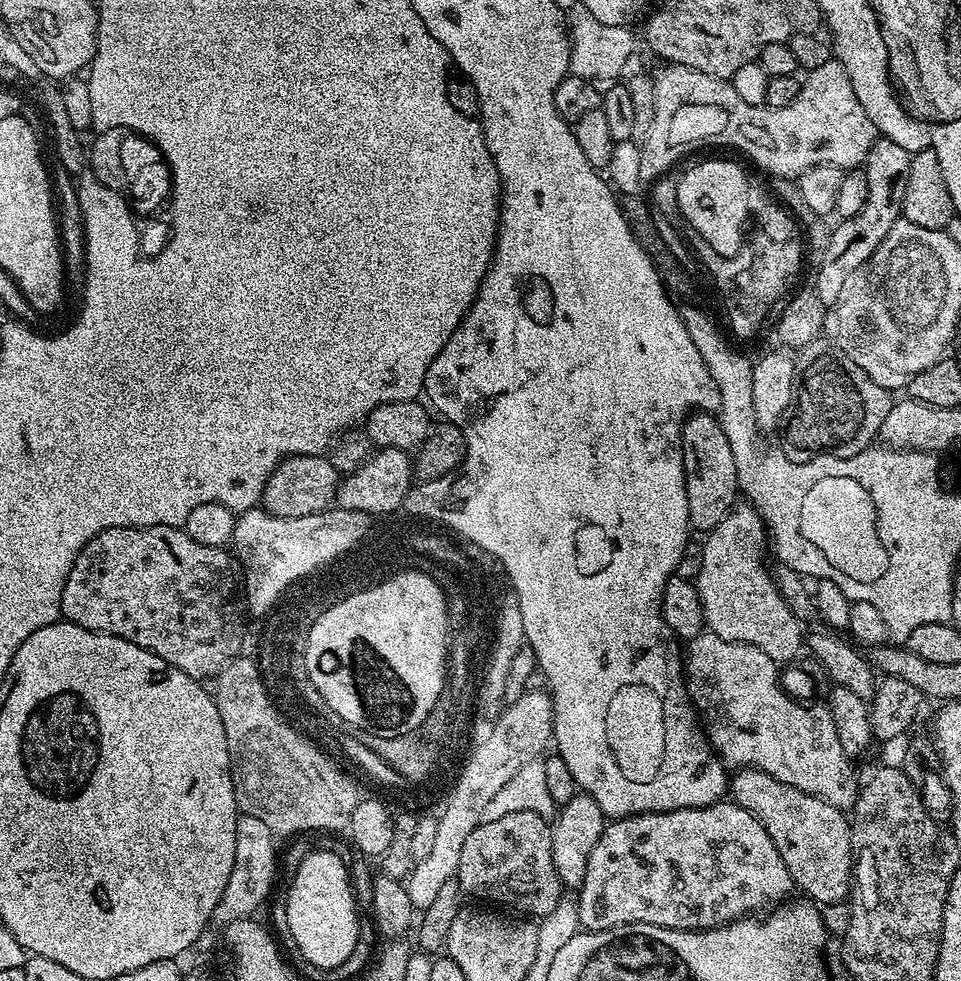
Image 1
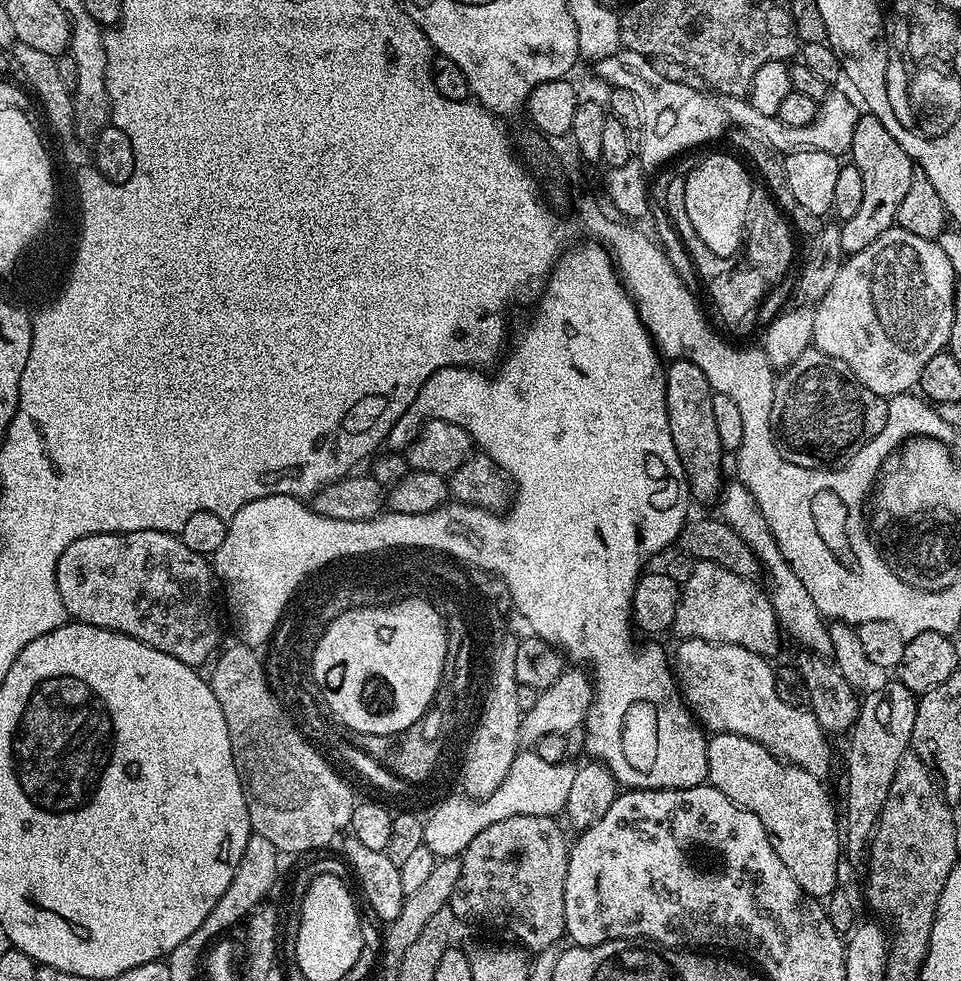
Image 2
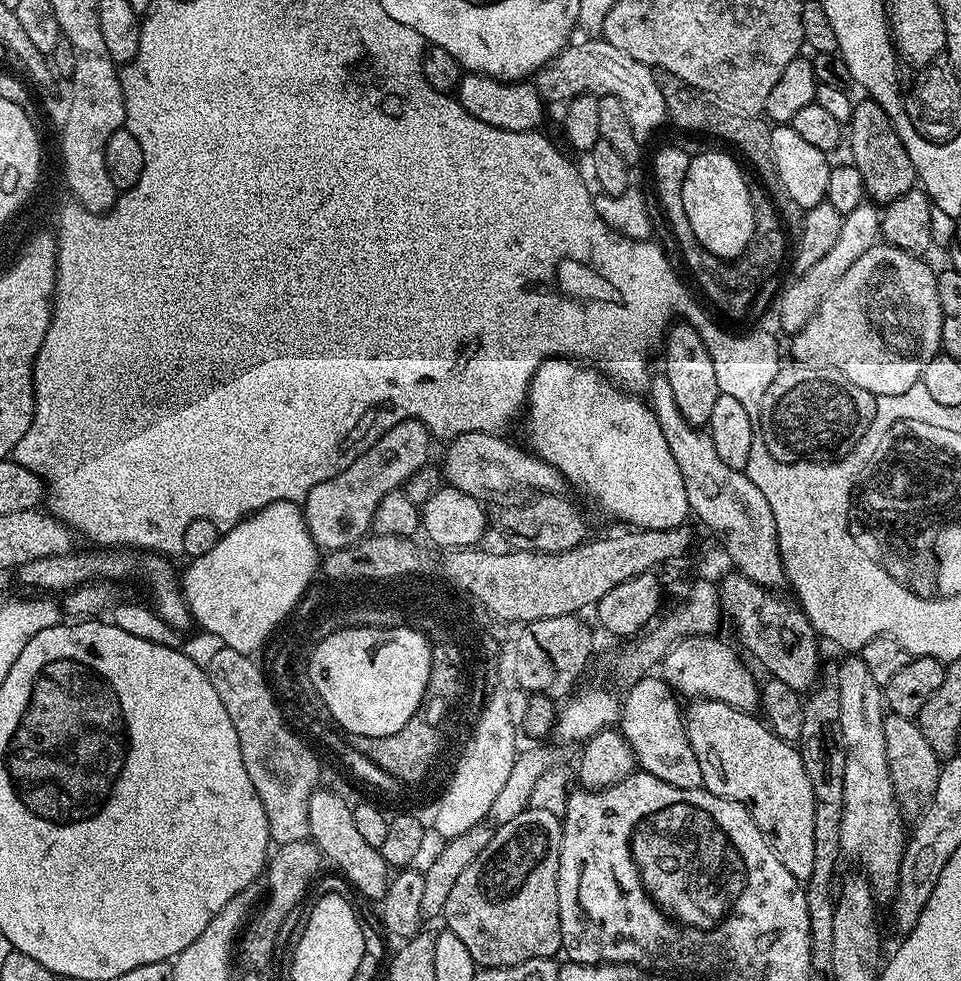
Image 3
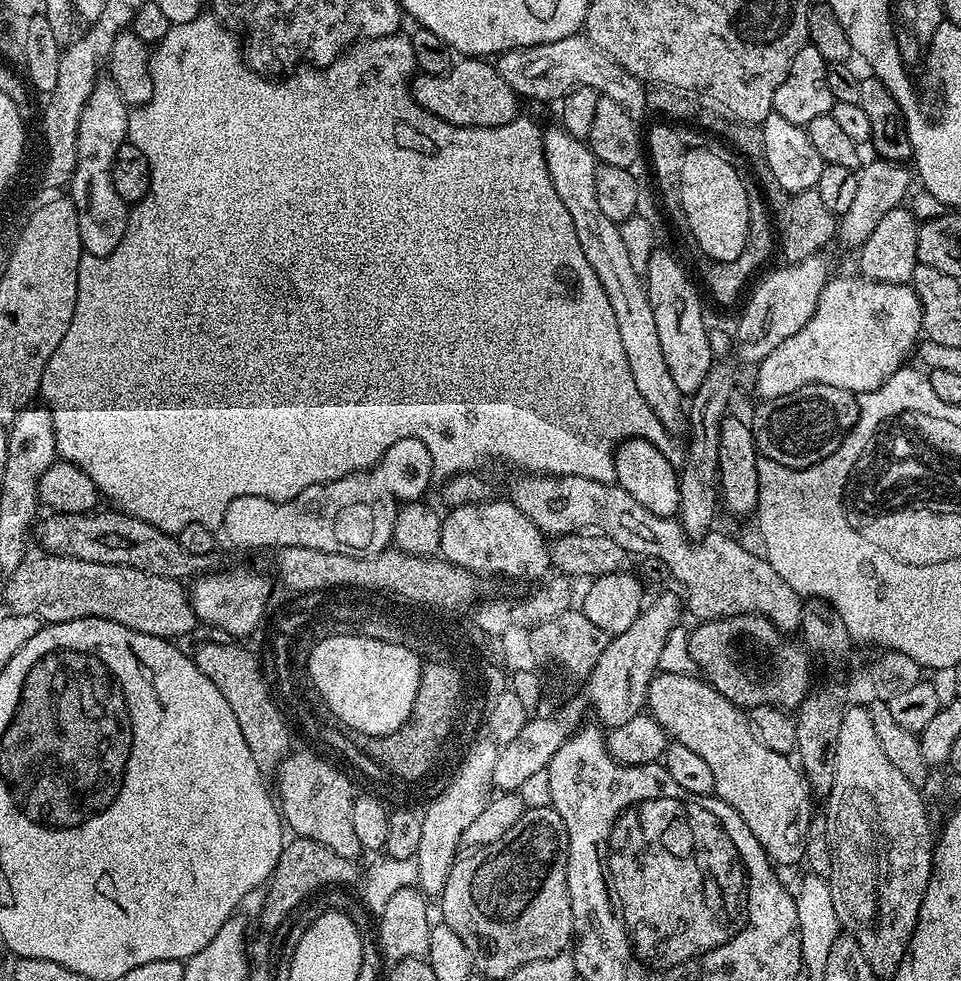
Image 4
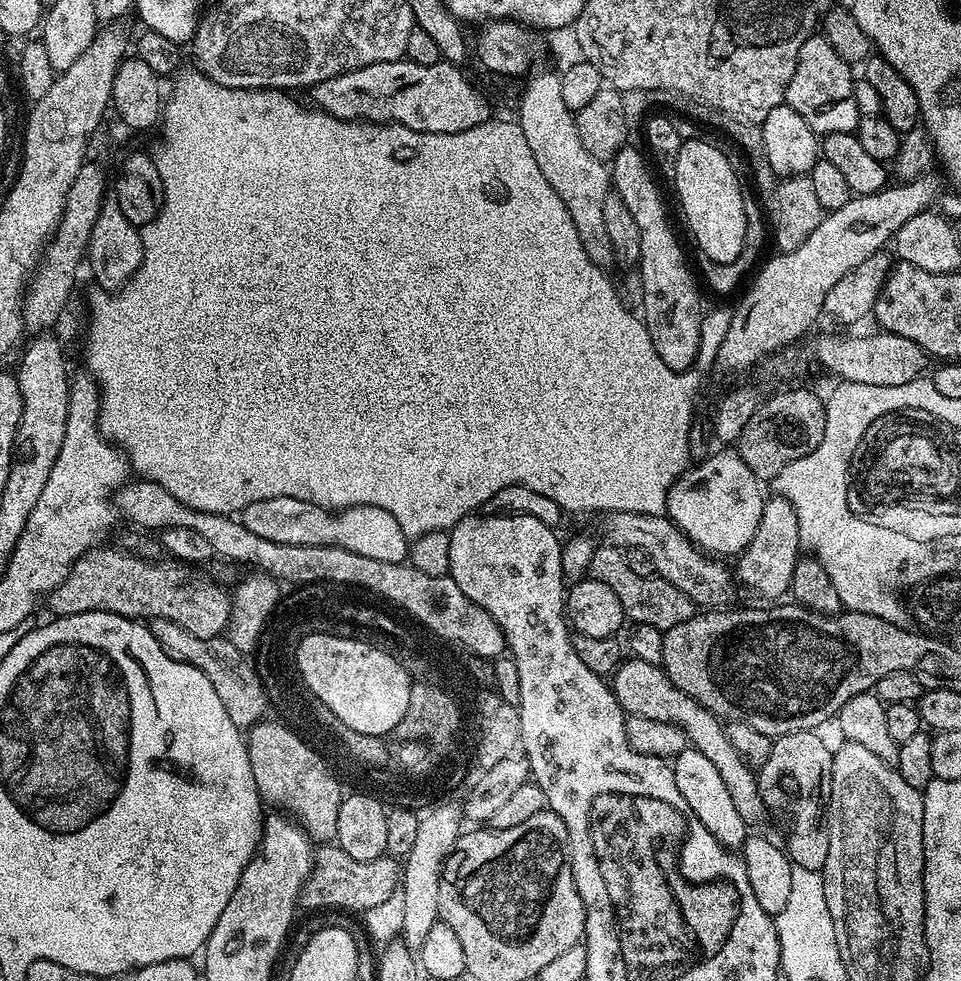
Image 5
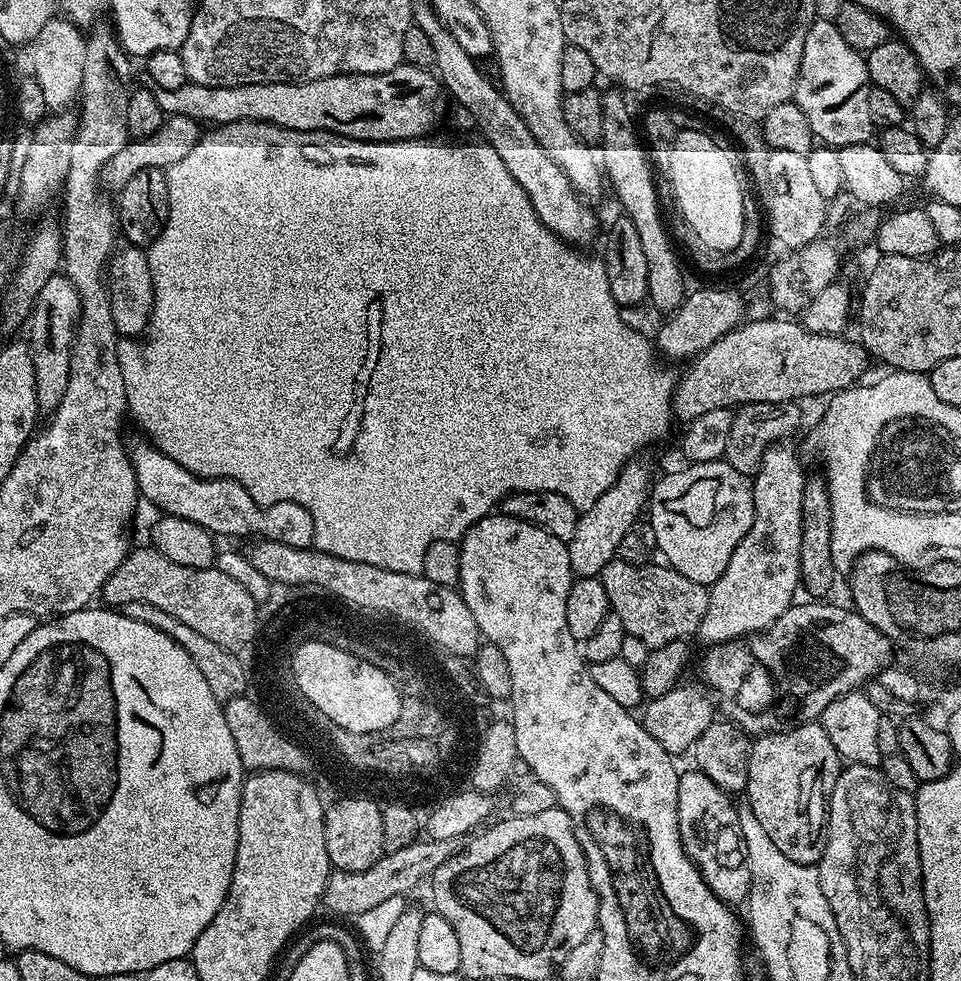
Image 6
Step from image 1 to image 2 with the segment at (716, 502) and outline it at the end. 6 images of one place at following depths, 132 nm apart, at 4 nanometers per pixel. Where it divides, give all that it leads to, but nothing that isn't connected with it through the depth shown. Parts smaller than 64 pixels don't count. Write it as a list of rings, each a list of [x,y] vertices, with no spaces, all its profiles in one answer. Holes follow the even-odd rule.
[[[672,360],[667,365],[664,378],[664,397],[668,411],[670,434],[682,462],[682,470],[688,479],[688,491],[693,501],[708,504],[719,501],[725,487],[724,459],[726,453],[718,438],[718,425],[714,422],[712,387],[692,360]]]

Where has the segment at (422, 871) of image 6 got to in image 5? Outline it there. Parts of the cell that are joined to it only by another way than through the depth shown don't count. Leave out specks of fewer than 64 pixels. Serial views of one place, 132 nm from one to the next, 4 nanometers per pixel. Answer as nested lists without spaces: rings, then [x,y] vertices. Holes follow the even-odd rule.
[[[320,846],[315,849],[308,881],[300,890],[299,907],[319,910],[343,910],[349,914],[363,914],[370,906],[386,902],[390,894],[402,884],[402,868],[393,857],[385,854],[370,862],[357,862],[350,854],[335,846]]]

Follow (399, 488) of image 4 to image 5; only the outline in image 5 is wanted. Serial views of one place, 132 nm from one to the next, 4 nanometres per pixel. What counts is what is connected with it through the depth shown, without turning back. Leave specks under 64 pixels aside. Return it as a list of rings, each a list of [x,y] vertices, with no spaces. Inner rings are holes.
[[[266,498],[246,506],[239,513],[238,519],[246,526],[246,530],[258,534],[258,538],[282,542],[286,546],[337,544],[339,548],[363,554],[365,558],[378,558],[378,562],[402,564],[409,559],[409,536],[402,530],[402,526],[398,526],[398,522],[394,522],[394,514],[378,506],[359,504],[353,508],[332,511],[314,506],[314,502],[302,502],[298,498]]]

